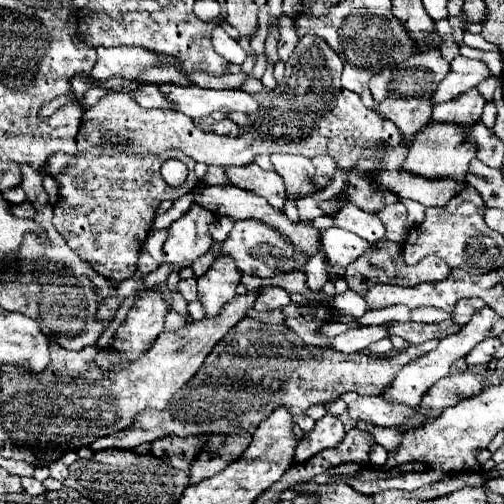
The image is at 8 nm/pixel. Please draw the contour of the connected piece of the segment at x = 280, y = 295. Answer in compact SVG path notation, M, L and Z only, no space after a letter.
M265 286L261 288L261 294L257 296L255 302L255 310L257 312L265 312L265 310L275 310L275 308L283 308L289 306L291 298L283 288L273 288L273 286Z

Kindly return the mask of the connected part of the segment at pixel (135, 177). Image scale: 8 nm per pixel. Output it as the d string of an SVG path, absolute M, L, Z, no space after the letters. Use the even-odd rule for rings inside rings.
M97 146L81 152L73 166L67 166L55 178L59 180L59 198L53 206L53 226L65 238L67 246L75 250L101 276L121 282L131 278L137 268L137 258L143 242L151 232L155 210L163 200L175 200L197 186L193 172L195 162L179 150L165 150L161 156L141 156L123 152L121 146ZM165 160L181 160L189 176L183 186L169 186L161 178Z

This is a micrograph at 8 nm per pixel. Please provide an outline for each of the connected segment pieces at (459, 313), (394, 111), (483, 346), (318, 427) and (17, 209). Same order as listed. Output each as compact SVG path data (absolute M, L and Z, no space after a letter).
M459 300L457 302L457 306L455 306L455 310L453 310L453 320L457 320L459 324L467 324L469 320L471 320L471 314L475 312L475 310L481 310L483 306L487 306L483 300Z
M403 96L385 98L377 106L377 114L383 120L391 120L405 136L411 138L415 132L419 132L423 126L429 124L431 102L425 96L419 96L419 98L403 98Z
M489 338L485 342L481 342L479 346L475 346L475 350L471 350L471 354L465 356L467 366L477 366L477 364L487 364L493 356L493 352L501 346L499 338Z
M329 414L323 416L321 420L315 422L315 428L295 448L295 464L305 462L307 458L319 454L325 448L337 446L343 440L343 436L345 436L343 422Z
M21 202L21 204L11 206L11 212L13 212L17 218L33 218L35 208L33 208L29 202Z

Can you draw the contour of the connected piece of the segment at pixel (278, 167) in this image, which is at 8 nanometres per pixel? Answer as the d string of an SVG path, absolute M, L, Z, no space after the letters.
M273 154L271 162L275 166L275 172L285 180L287 198L297 200L317 192L311 182L311 178L315 176L315 166L309 158L293 154Z

